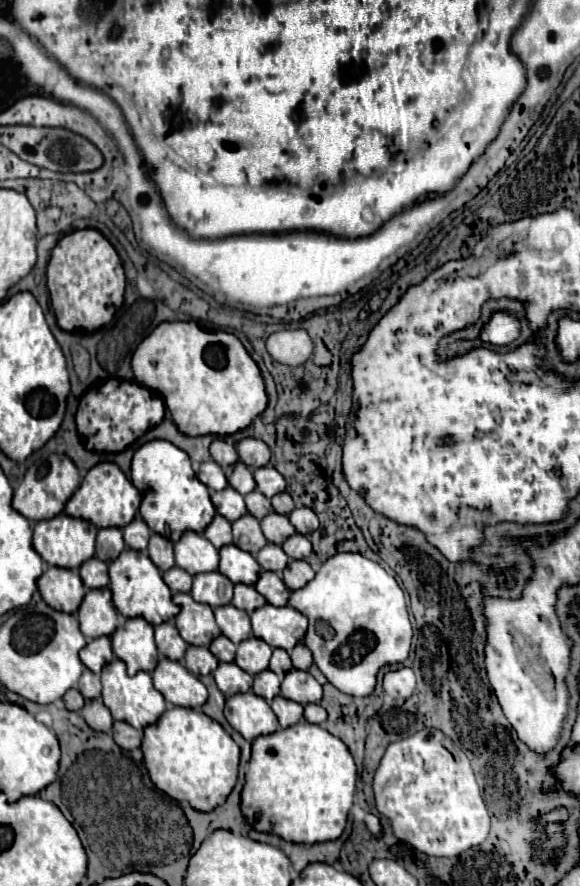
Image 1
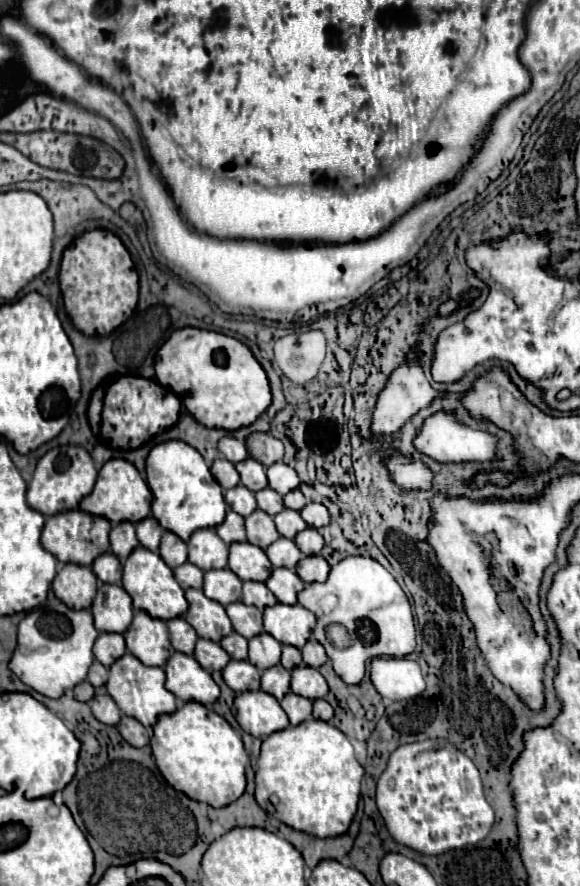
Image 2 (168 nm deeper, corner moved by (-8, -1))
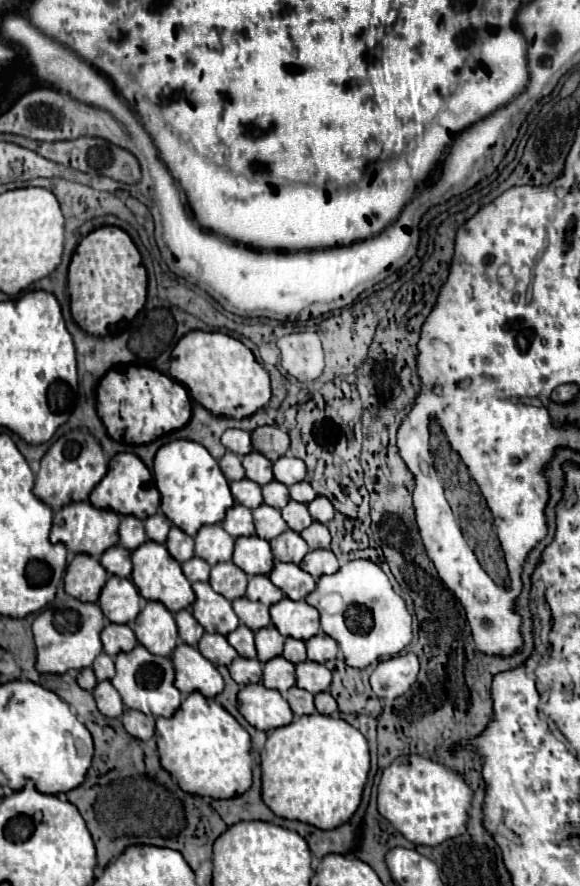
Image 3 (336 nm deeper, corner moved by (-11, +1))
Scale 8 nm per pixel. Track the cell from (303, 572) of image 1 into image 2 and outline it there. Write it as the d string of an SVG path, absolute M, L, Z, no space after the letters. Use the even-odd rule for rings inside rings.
M312 555L312 557L302 557L298 567L296 567L296 573L300 575L300 579L308 585L308 583L314 583L314 581L326 581L328 573L330 573L330 565L326 563L324 557L320 555Z

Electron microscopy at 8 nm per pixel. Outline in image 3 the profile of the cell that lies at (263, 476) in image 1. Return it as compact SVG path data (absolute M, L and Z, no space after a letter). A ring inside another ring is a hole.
M279 457L279 461L273 463L273 475L279 483L291 487L295 483L301 483L305 479L305 463L297 457Z

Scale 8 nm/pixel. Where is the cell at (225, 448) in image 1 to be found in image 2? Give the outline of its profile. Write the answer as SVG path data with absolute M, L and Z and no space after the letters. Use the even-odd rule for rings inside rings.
M222 437L218 443L218 451L232 463L240 463L248 457L244 441L238 441L236 437Z

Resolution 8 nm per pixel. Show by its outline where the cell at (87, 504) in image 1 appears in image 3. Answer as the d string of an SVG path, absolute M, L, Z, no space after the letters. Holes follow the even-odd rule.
M117 453L115 457L111 457L107 475L103 477L103 481L99 481L99 485L89 495L89 503L93 507L115 511L119 515L133 515L141 521L145 521L147 517L151 517L159 511L159 501L161 501L161 497L155 487L151 471L133 453Z

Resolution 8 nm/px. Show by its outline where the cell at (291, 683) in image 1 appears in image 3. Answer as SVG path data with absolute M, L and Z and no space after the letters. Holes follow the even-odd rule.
M303 661L297 665L297 687L317 695L331 685L331 671L315 661Z

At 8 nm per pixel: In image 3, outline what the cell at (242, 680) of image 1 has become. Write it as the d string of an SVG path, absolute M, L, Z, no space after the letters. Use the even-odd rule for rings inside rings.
M237 657L229 665L229 673L235 683L239 685L249 685L249 683L259 683L263 679L263 665L257 659L245 659Z

